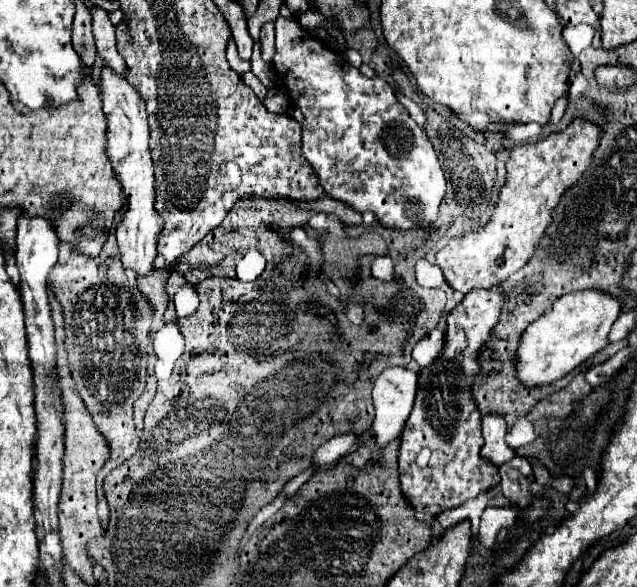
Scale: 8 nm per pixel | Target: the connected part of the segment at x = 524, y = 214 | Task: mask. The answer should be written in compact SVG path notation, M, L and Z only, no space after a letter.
M573 119L563 131L549 133L537 143L515 145L507 159L507 177L497 197L497 207L487 223L461 237L451 237L435 259L451 287L493 287L519 271L533 255L561 197L589 169L603 131L595 121Z

